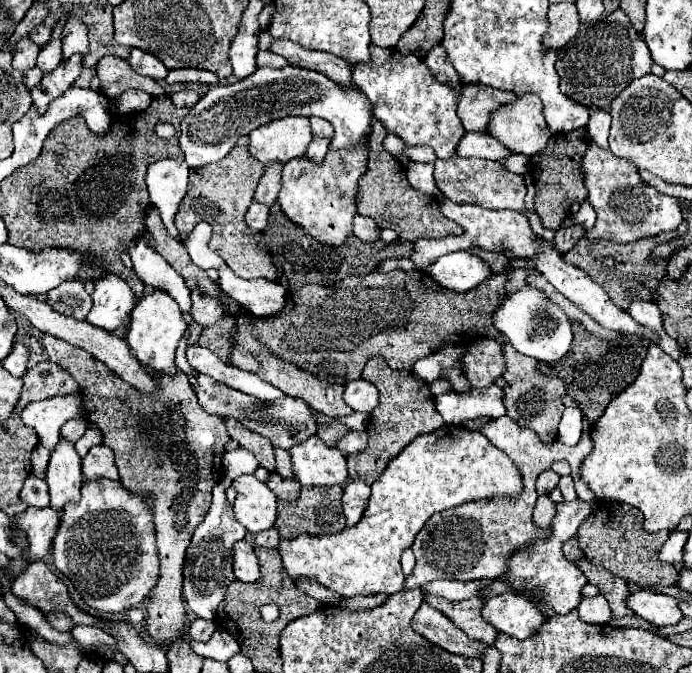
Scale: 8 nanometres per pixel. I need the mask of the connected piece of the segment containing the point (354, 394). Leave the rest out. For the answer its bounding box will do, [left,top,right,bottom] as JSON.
[343,379,379,413]

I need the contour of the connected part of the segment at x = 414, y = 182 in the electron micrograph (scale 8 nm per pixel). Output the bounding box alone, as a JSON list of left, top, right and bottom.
[405,161,439,197]

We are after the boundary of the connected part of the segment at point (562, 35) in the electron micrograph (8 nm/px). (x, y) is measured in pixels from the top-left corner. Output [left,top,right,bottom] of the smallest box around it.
[543,3,579,49]

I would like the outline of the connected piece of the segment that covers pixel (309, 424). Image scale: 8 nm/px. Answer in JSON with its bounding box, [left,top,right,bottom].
[197,375,317,449]

